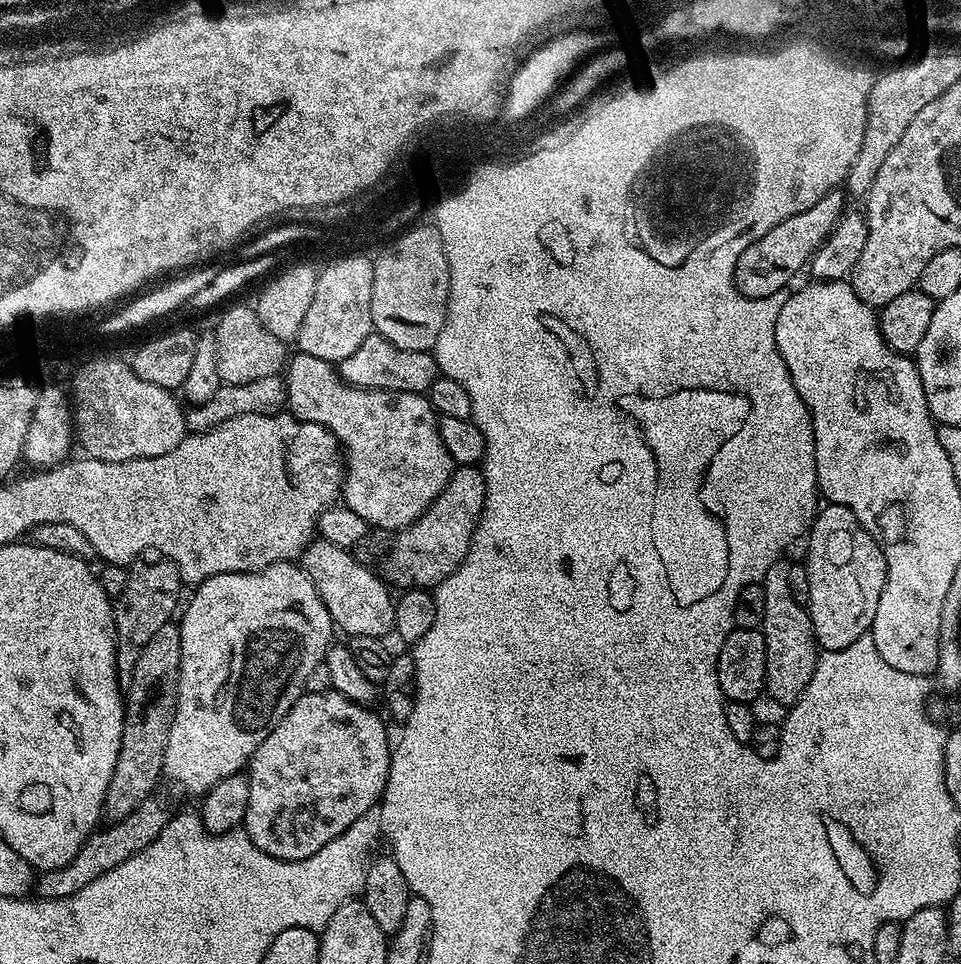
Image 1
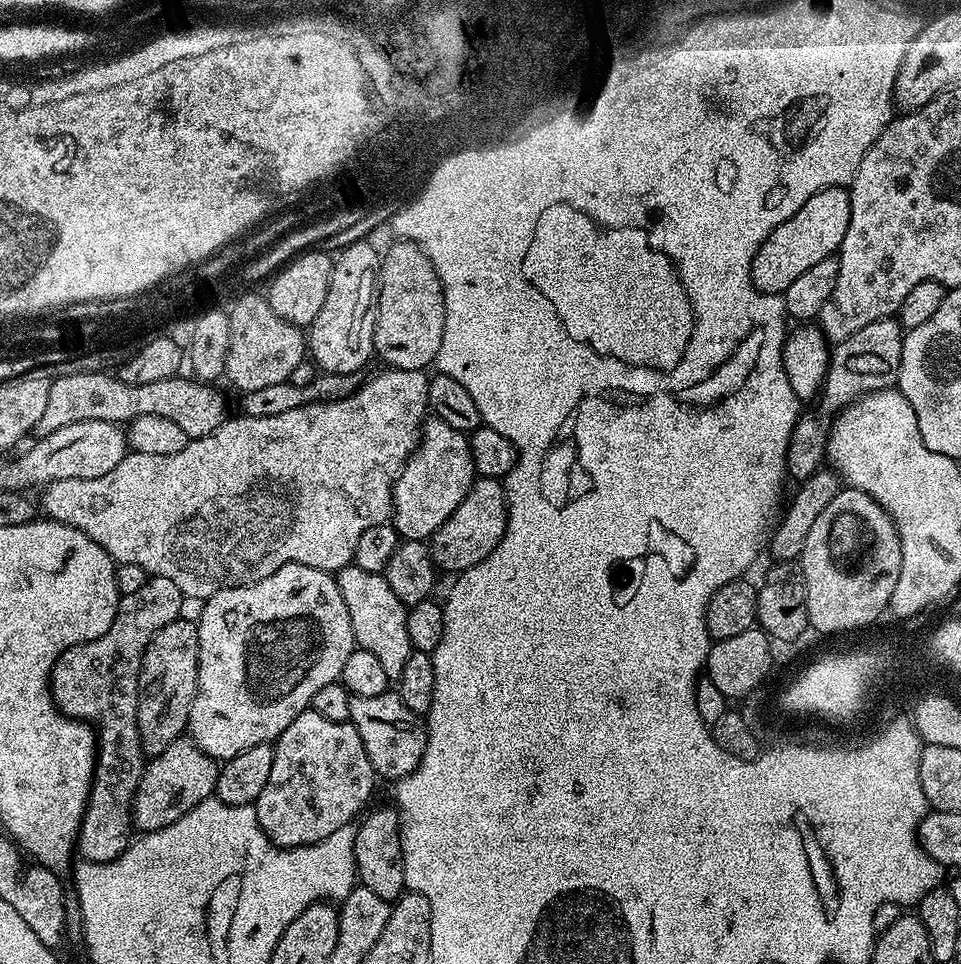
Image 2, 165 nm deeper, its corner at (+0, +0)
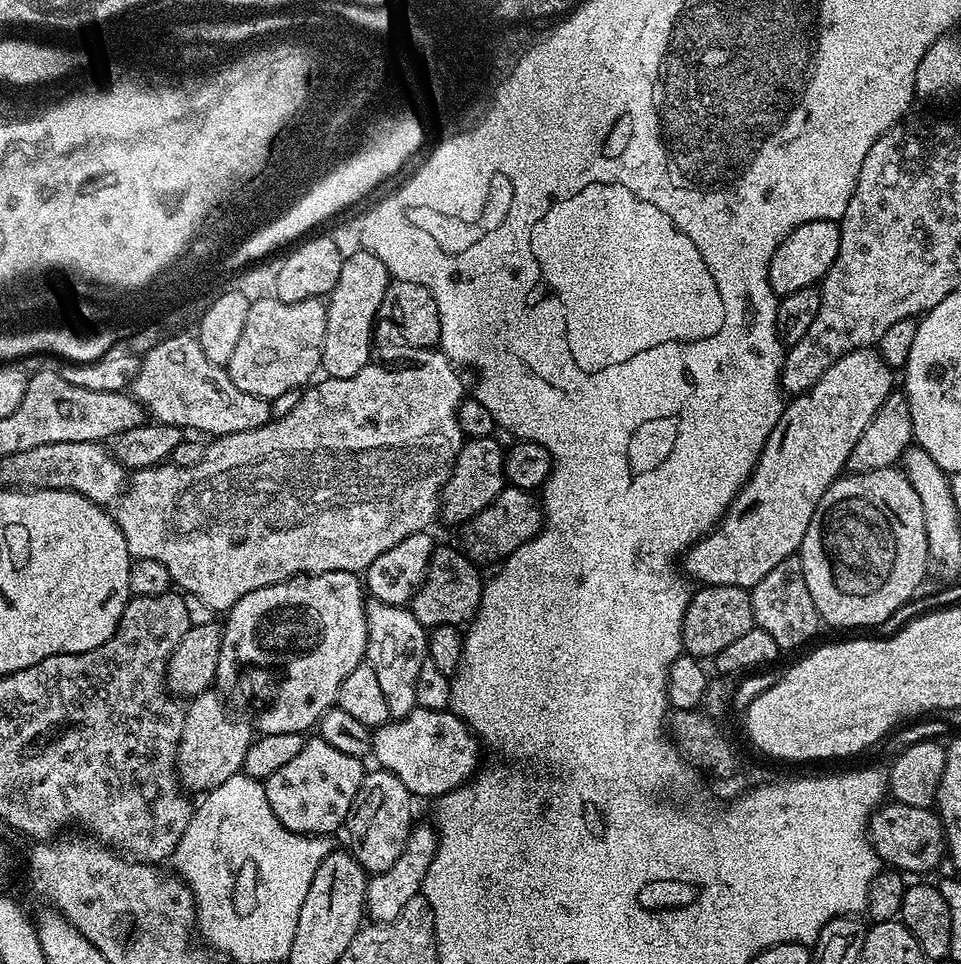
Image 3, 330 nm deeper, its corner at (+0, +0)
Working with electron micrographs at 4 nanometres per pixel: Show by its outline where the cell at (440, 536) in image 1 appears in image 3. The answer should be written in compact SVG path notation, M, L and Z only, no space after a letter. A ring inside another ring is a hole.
M507 487L491 507L467 521L463 551L477 565L495 565L501 558L511 557L518 550L518 546L522 546L527 540L533 540L543 528L545 519L541 501L533 493Z

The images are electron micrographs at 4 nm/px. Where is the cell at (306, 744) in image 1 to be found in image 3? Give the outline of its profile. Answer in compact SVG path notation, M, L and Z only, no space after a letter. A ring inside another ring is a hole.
M309 739L298 758L286 762L266 781L268 801L282 826L291 832L305 834L332 834L347 821L354 798L366 775L365 761L359 756L342 754L326 741Z

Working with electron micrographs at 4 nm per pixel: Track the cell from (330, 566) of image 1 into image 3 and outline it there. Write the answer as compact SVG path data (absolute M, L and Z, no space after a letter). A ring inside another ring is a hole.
M371 598L364 601L366 614L366 630L368 631L368 651L366 662L374 670L378 678L378 686L382 686L382 694L386 697L388 715L401 718L410 715L416 706L416 683L422 666L428 660L428 632L422 622L418 622L411 607L390 606L386 602L378 602Z

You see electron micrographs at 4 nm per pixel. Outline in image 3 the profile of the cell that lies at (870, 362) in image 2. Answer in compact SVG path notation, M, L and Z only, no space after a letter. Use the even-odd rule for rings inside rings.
M871 347L855 348L838 362L834 362L814 382L807 392L799 393L796 400L787 405L774 430L768 435L760 460L752 475L736 493L728 511L719 524L704 537L697 540L686 553L686 560L696 567L696 576L701 585L721 584L751 589L763 576L770 574L774 566L785 563L797 555L802 538L810 526L810 518L822 498L822 494L845 471L850 454L874 414L885 407L884 399L892 388L893 369L881 358L879 351Z

